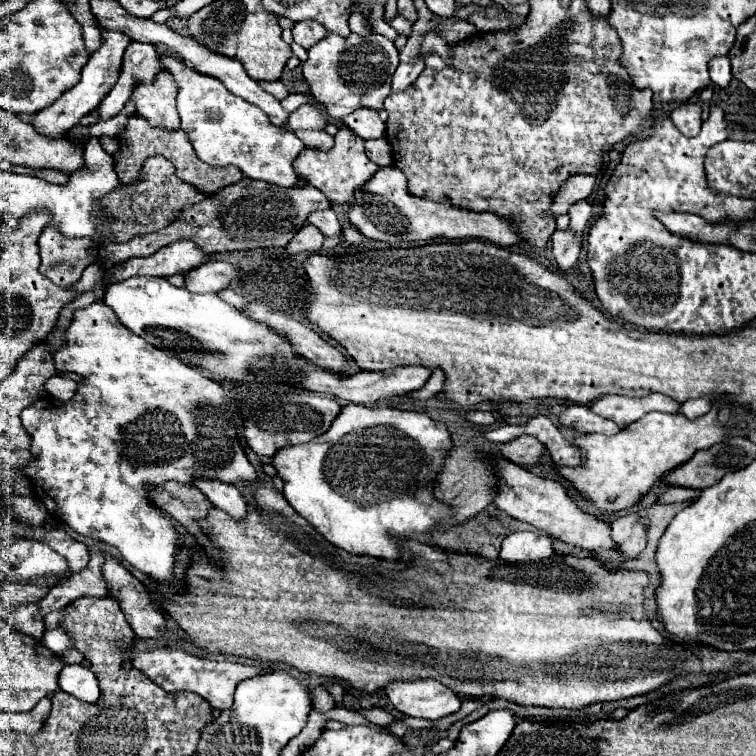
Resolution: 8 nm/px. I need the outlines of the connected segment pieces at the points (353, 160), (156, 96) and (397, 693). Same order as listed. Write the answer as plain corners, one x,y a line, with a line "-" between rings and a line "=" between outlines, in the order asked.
348,128
338,130
338,144
334,144
334,148
330,148
328,152
322,150
302,150
300,156
294,160
294,172
298,174
298,178
304,178
306,182
310,182
312,186
316,186
320,192
324,192
324,196
336,206
348,206
352,204
352,196
354,190
360,188
364,182
368,182
378,170
380,166
370,162
364,154
364,140
360,136
356,136
354,132
350,132
=
160,70
152,82
138,82
138,116
150,126
178,130
180,118
176,112
176,92
176,80
168,70
=
436,680
392,682
384,690
398,712
414,718
440,720
460,708
460,698

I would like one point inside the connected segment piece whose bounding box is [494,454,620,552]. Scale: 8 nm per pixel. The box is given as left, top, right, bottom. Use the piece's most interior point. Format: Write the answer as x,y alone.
546,504

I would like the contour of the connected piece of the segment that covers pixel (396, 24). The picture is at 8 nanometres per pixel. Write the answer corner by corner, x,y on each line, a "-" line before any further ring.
396,16
396,20
392,22
392,28
394,28
398,34
406,36
406,38
412,36
412,22
404,20
404,16

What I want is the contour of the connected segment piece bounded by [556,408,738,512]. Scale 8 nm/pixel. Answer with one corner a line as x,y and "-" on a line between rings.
712,408
708,414
696,418
696,420
688,420
684,414
676,412
676,414
664,414
664,412
648,412
646,416
642,416
640,420
628,424
626,428
620,430
620,434
614,434
610,438
600,436
600,434
586,434
574,440
576,446
580,446
586,452
586,462
580,468
556,468
560,476
564,476
566,480
570,480
576,490
586,496
600,512
616,512
616,510
626,510
632,508
654,484
660,482
660,478
670,472
672,468
676,468
678,464
684,464
696,450
708,448
716,442
720,442
728,430
732,430
736,426
736,418
732,418
728,424
720,426
718,422
718,410

